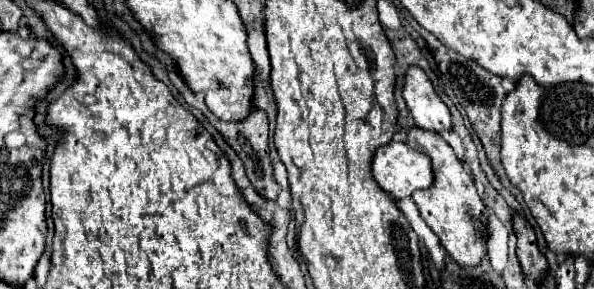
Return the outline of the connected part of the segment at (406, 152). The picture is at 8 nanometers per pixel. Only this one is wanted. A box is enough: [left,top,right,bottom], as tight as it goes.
[372,142,434,200]

